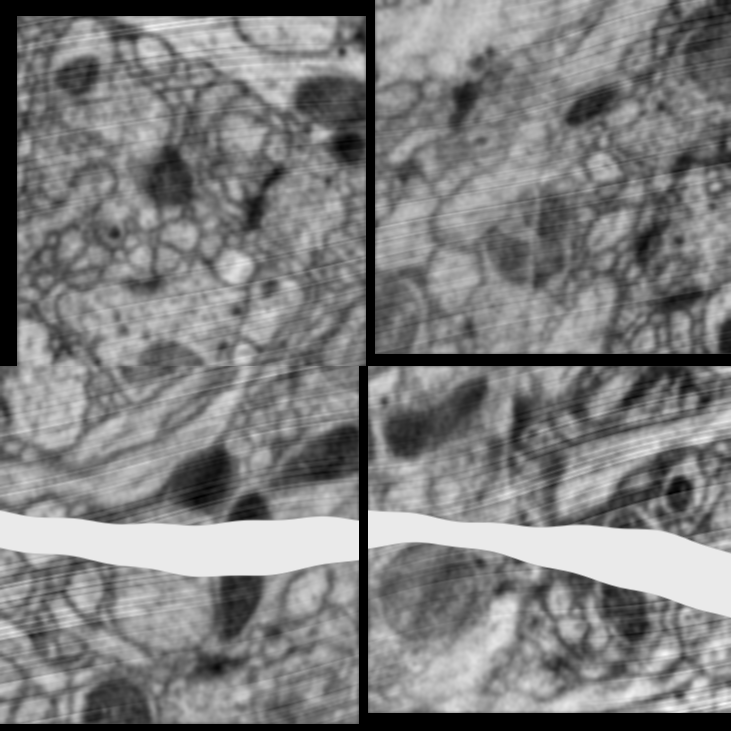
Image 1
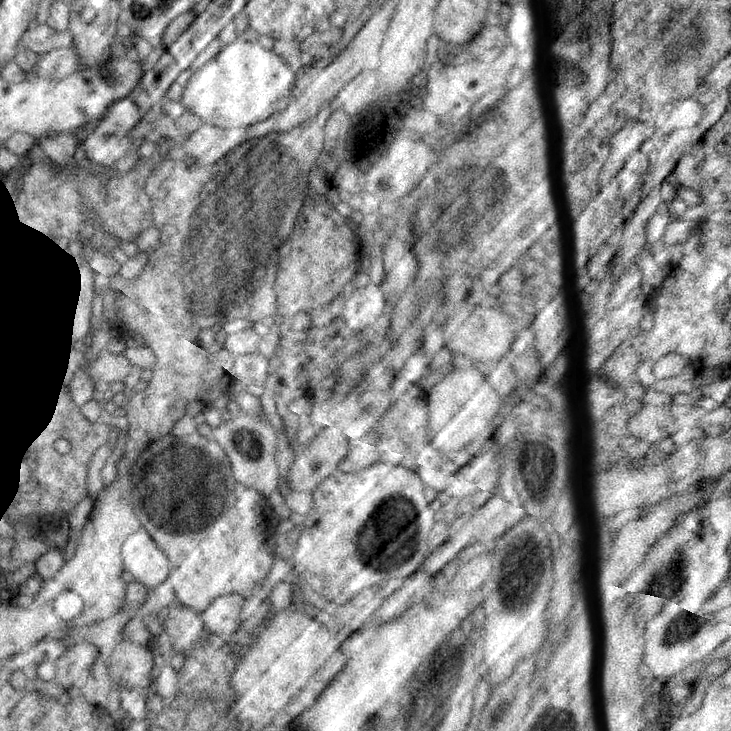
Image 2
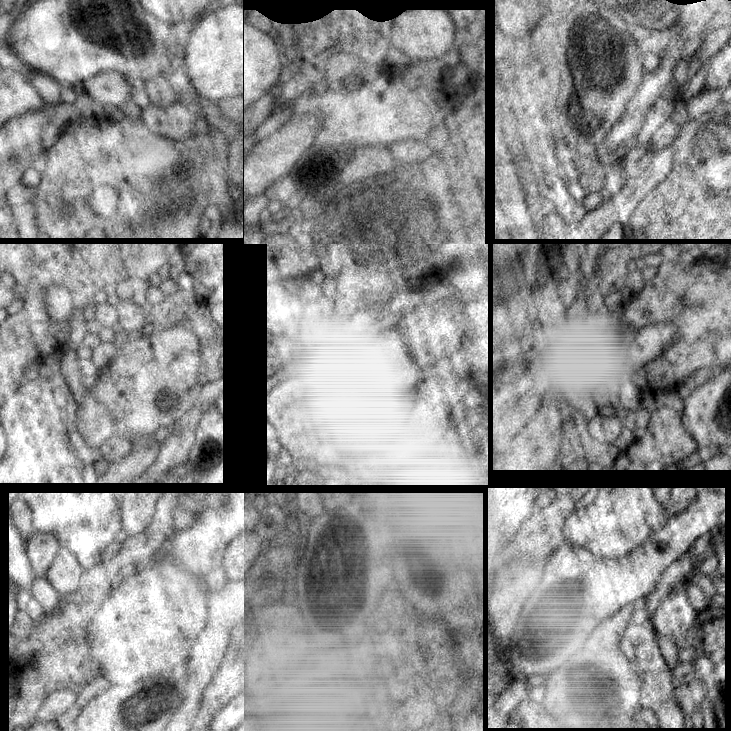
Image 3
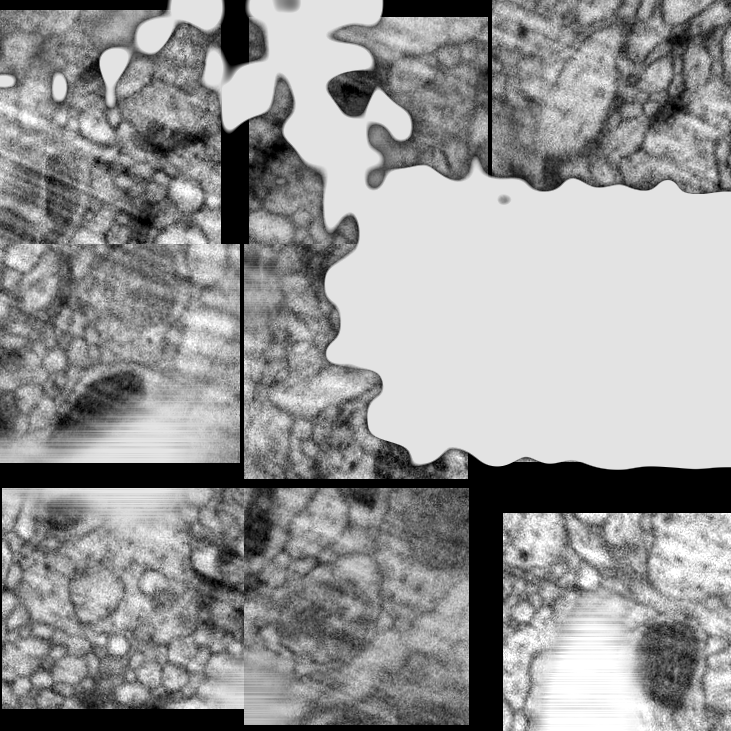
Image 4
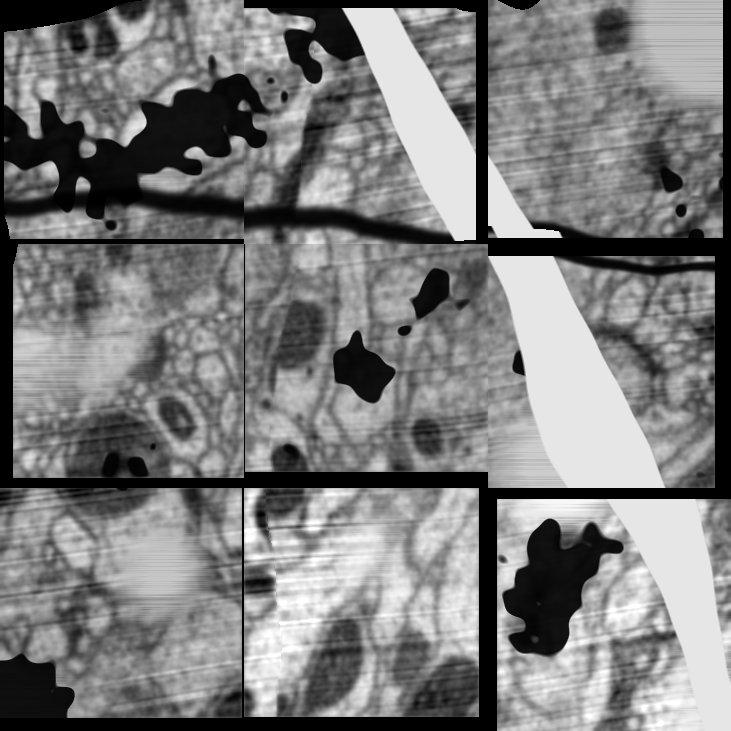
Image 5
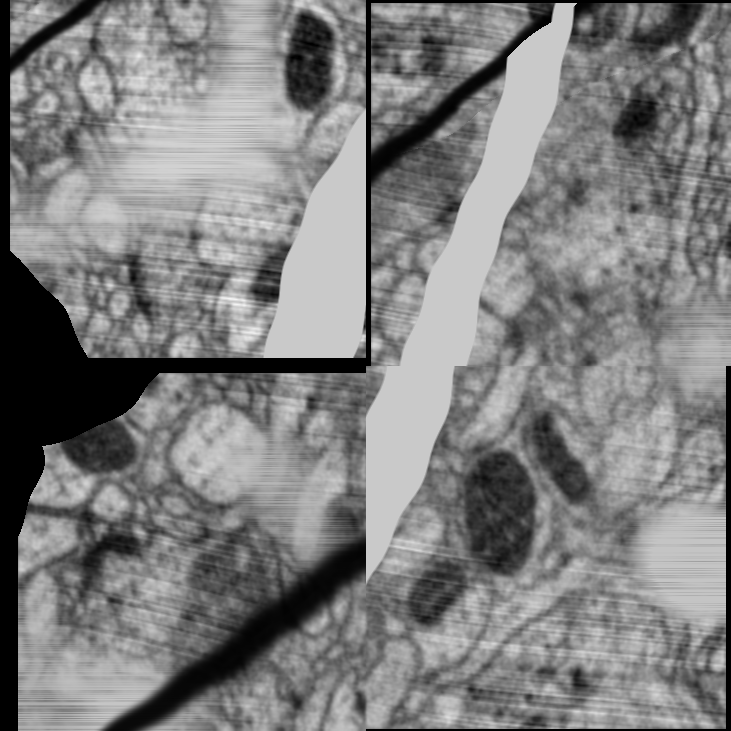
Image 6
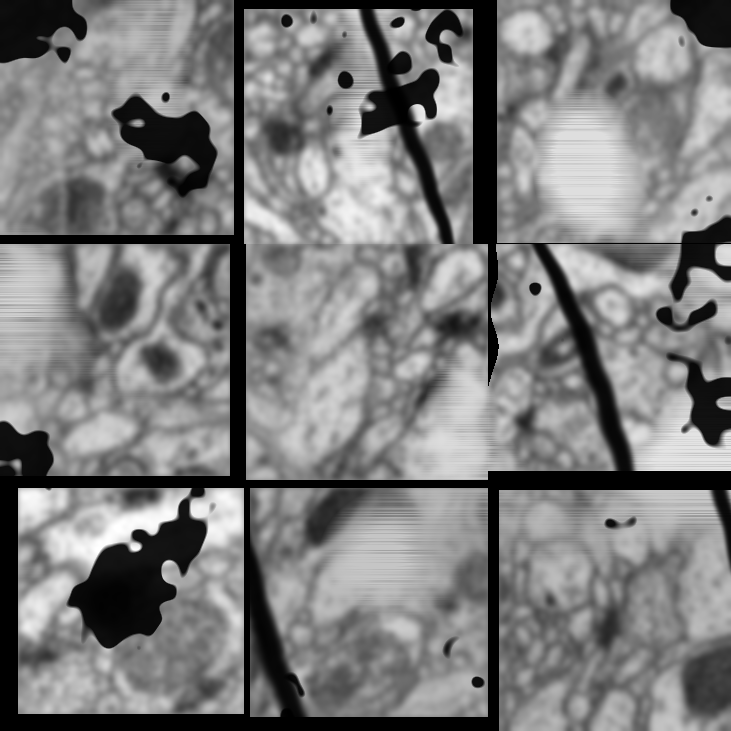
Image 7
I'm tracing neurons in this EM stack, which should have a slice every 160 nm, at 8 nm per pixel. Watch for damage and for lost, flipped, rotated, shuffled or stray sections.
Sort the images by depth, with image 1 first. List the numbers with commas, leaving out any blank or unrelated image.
1, 4, 7, 3, 6, 2, 5

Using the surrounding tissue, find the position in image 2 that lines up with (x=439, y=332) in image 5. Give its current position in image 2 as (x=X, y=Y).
(x=526, y=365)

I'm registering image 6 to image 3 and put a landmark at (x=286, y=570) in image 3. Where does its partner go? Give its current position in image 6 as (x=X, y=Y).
(x=447, y=522)

